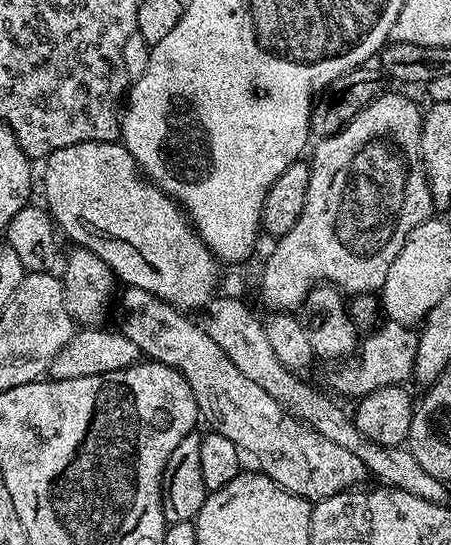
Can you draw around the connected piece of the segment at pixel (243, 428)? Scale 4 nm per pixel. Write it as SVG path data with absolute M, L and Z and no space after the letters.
M128 287L125 292L125 311L118 323L119 331L130 337L134 345L138 345L141 356L155 363L170 365L175 371L182 373L194 393L199 418L203 422L205 419L215 434L234 441L236 448L245 456L253 455L256 458L255 466L266 477L270 477L270 481L290 493L300 495L313 505L322 502L326 497L334 497L339 491L351 491L363 484L360 482L366 478L366 470L357 454L334 445L329 438L322 437L320 433L288 414L278 400L270 397L270 393L266 393L266 389L260 388L255 381L250 381L250 377L246 377L246 373L242 373L242 369L238 369L238 365L234 365L234 361L230 361L230 357L226 357L226 353L218 349L214 337L210 337L199 322L192 320L195 318L160 299L153 299L150 293L140 291L137 287Z

